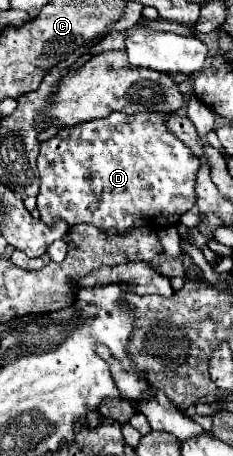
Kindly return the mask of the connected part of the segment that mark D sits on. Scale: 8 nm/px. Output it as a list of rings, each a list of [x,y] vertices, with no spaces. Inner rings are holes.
[[[113,112],[101,120],[59,130],[51,140],[41,144],[37,158],[41,176],[37,208],[47,226],[55,224],[57,220],[65,220],[67,224],[87,222],[101,230],[117,228],[119,232],[125,232],[131,226],[149,226],[153,230],[175,226],[175,216],[181,216],[195,206],[195,174],[199,166],[199,158],[193,156],[191,150],[167,130],[163,114],[145,112],[127,116]]]

